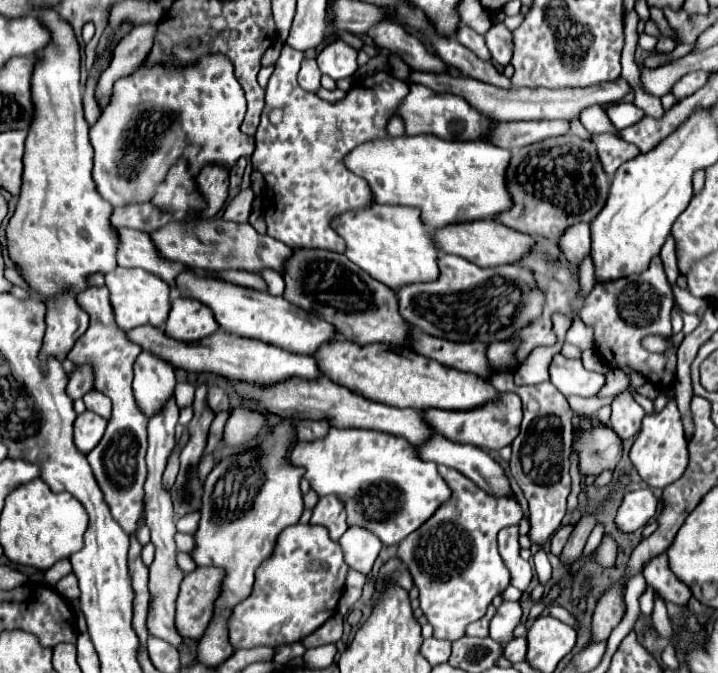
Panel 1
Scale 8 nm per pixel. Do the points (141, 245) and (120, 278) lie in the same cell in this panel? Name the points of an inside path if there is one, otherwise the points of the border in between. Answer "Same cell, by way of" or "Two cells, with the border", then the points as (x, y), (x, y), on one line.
Two cells, with the border (118, 266), (126, 268), (144, 269), (145, 271), (149, 271), (149, 273), (154, 273), (157, 277), (164, 279), (170, 286), (173, 287)

